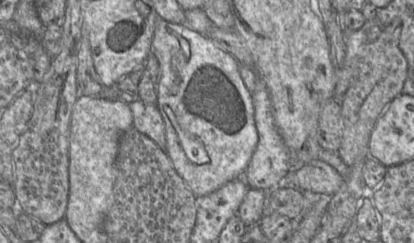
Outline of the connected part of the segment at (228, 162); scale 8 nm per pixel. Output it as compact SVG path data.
M158 17L154 29L151 53L153 53L160 67L160 78L158 81L157 103L155 104L161 114L165 125L166 153L170 158L174 169L184 180L187 187L196 197L207 195L221 188L227 182L244 175L244 172L250 162L252 154L258 143L258 131L254 119L254 104L252 94L246 88L240 72L238 61L228 52L217 46L207 35L202 35L187 24L175 24Z

